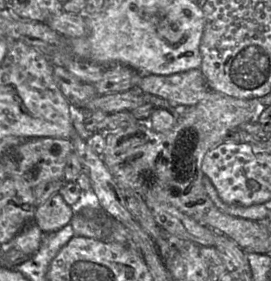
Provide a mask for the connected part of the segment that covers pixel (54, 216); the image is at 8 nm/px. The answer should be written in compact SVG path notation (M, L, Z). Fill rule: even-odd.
M57 192L37 207L34 215L34 222L43 233L55 232L62 229L67 224L70 224L74 214L75 208L68 205L60 192Z

